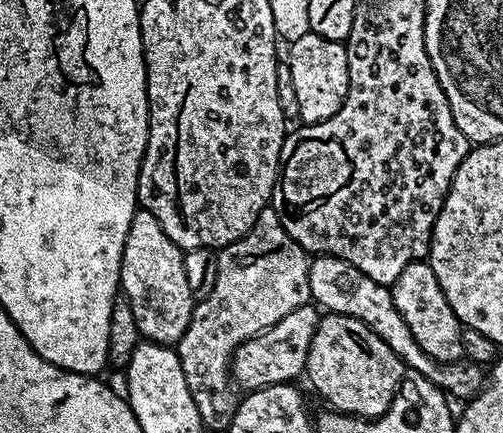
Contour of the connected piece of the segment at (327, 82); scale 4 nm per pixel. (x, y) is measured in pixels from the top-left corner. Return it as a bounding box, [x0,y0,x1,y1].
[289,33,349,124]

